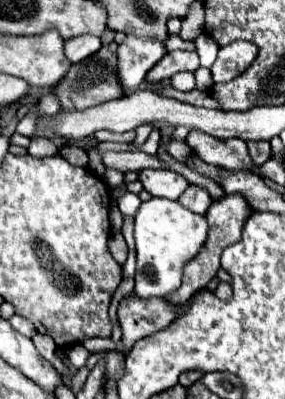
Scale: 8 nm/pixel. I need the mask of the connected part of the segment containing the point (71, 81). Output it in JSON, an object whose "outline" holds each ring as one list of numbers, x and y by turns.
{"outline":[[104,45,92,57,72,65,72,71,64,77,64,81,60,81,56,85,56,89,52,89,58,95,62,109,86,109,86,107,94,107,94,105,106,103,110,99,122,97,124,89,122,89,122,83,118,79,116,65,118,65,118,57,114,51,108,49,108,45]]}

